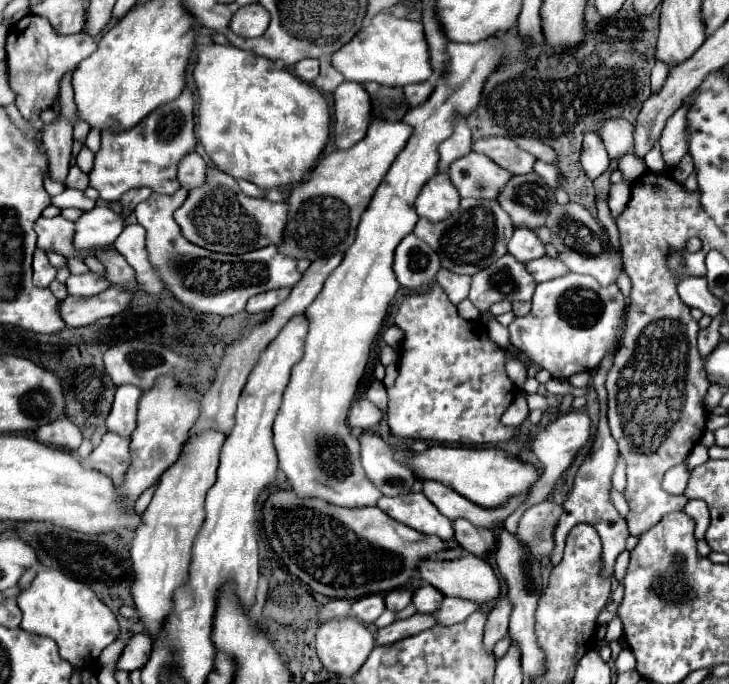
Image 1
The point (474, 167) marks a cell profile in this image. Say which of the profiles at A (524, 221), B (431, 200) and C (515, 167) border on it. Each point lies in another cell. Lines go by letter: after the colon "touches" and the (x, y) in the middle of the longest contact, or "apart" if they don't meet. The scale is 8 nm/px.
A: touches (503, 187)
B: touches (454, 186)
C: touches (493, 161)

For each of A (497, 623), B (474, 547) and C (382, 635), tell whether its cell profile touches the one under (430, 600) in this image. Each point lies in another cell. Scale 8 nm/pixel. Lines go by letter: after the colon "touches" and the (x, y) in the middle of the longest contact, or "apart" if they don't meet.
A: apart
B: apart
C: touches (424, 613)

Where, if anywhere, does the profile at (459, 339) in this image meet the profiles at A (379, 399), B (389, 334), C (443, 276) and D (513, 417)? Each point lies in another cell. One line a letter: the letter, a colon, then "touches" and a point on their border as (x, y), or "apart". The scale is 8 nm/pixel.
A: touches (387, 398)
B: touches (403, 335)
C: touches (445, 293)
D: touches (503, 414)

